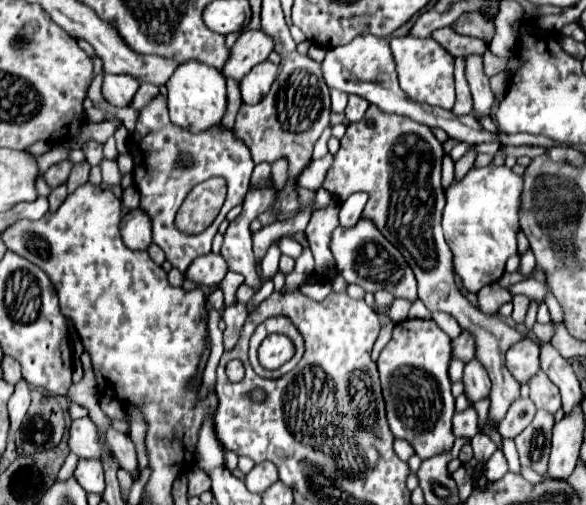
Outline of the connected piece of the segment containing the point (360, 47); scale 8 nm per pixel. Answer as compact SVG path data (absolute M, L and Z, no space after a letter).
M362 34L356 36L350 44L346 46L336 46L326 52L326 58L322 62L322 72L326 78L326 84L330 88L338 88L346 94L356 94L366 98L370 104L378 106L384 112L396 112L404 114L420 124L426 124L430 128L442 128L450 134L450 138L456 138L460 142L468 144L482 144L482 142L492 142L498 140L496 134L490 134L484 130L472 114L468 116L454 116L452 112L436 106L426 106L422 102L410 100L406 92L398 86L398 74L394 68L394 56L390 52L390 44L386 38L378 38L374 34Z

